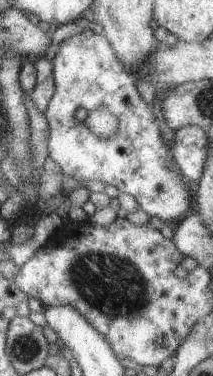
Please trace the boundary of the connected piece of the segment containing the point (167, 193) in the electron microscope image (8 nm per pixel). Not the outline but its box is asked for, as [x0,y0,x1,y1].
[43,28,193,225]

